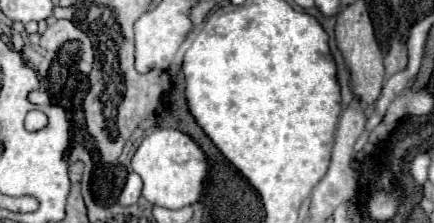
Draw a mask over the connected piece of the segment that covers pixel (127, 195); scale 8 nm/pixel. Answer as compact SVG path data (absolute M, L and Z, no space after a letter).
M130 172L128 174L128 180L126 180L124 188L122 188L122 194L120 194L118 202L122 206L134 206L138 202L138 198L140 198L140 190L142 190L140 176L136 172Z

